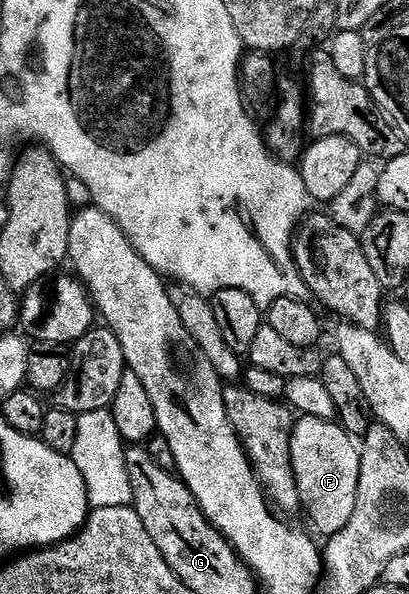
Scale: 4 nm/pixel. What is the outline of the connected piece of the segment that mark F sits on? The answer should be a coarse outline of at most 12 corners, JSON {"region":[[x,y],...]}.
{"region":[[301,417],[289,454],[322,538],[355,511],[361,454],[336,420]]}

